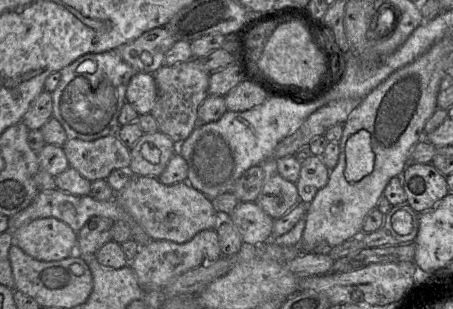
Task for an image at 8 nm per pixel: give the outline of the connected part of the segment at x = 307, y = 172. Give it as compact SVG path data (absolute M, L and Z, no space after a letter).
M309 157L301 165L299 178L295 183L300 201L304 204L311 203L316 193L328 183L330 171L321 157Z

